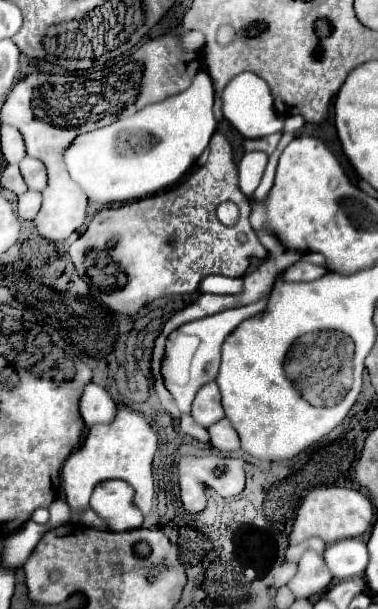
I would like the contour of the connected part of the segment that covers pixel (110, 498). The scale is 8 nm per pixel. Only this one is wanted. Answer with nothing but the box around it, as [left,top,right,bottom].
[90,479,142,531]

